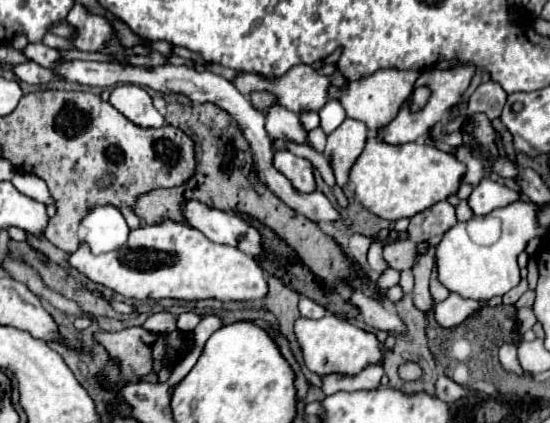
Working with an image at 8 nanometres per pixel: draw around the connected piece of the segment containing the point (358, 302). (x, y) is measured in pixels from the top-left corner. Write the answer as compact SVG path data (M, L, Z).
M363 288L353 290L351 302L359 308L361 318L375 330L395 332L403 336L407 334L407 326L391 302L379 302L373 296L369 296Z

